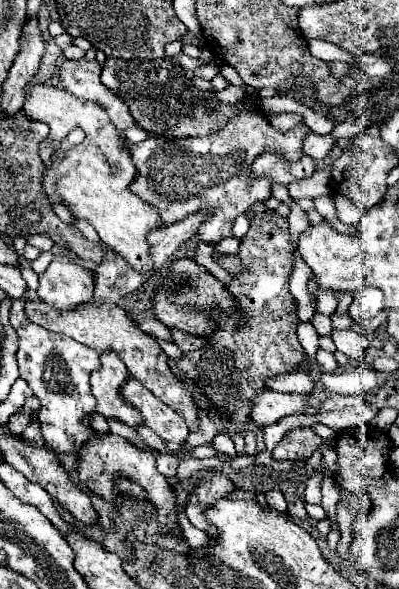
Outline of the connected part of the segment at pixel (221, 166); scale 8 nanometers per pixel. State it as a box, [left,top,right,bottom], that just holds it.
[131,113,309,243]

